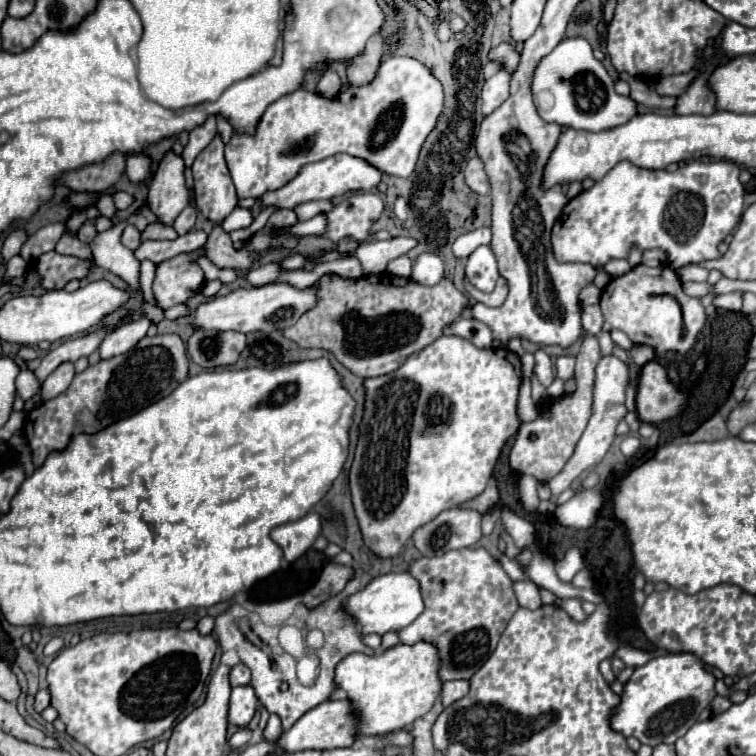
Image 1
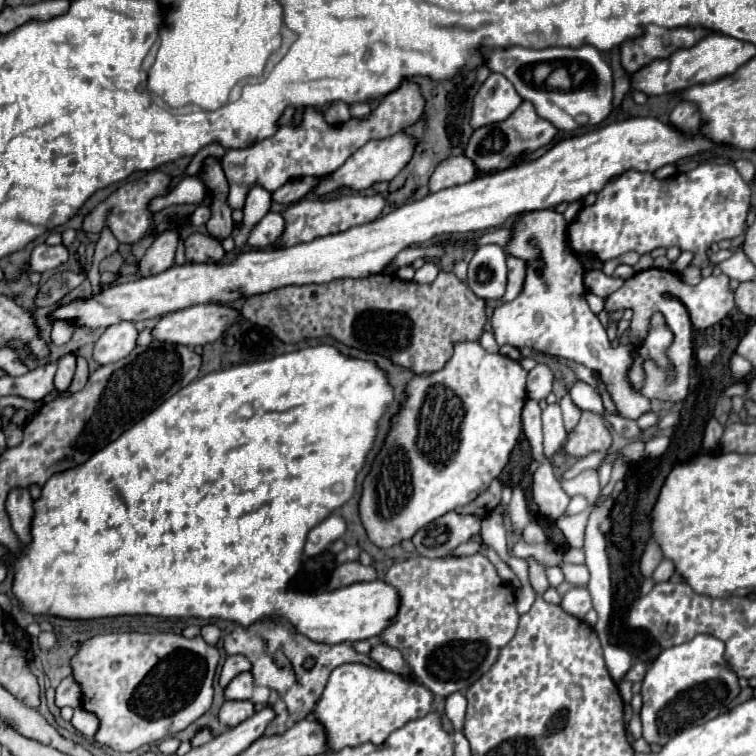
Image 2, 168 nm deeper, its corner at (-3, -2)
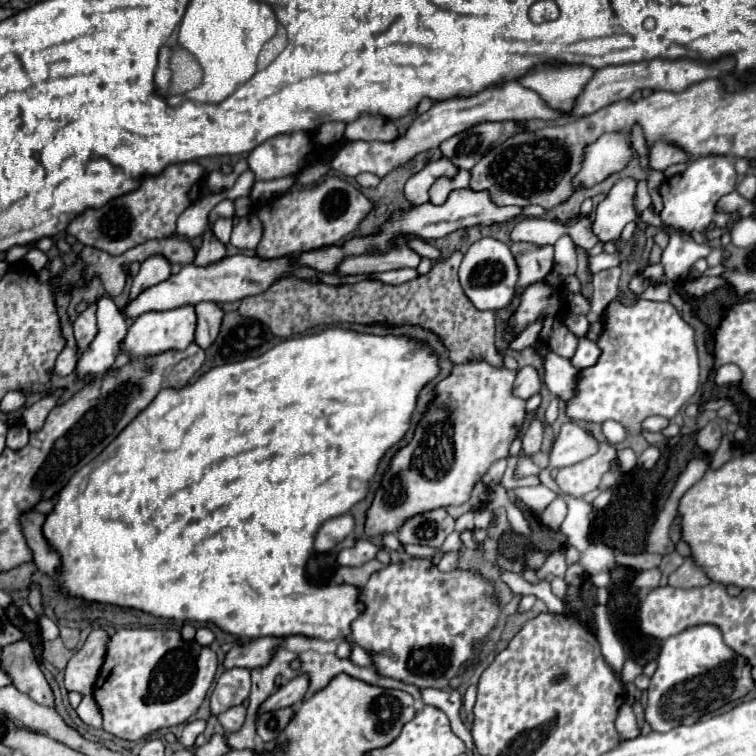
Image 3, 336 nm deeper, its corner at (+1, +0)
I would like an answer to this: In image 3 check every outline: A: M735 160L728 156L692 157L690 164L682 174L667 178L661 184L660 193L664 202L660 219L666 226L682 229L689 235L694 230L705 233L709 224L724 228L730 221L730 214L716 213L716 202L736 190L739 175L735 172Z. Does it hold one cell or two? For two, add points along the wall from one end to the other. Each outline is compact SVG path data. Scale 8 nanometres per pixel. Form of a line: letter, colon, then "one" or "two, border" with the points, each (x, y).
A: one

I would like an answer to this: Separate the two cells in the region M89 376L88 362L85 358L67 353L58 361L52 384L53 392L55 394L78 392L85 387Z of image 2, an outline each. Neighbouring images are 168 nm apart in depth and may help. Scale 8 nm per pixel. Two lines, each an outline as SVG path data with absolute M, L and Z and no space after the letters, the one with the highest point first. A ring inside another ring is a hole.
M67 353L58 361L57 371L52 384L53 392L67 393L76 372L76 355Z
M81 355L76 357L76 372L72 380L71 386L69 386L67 393L78 392L85 387L88 377L90 376L88 369L88 362Z

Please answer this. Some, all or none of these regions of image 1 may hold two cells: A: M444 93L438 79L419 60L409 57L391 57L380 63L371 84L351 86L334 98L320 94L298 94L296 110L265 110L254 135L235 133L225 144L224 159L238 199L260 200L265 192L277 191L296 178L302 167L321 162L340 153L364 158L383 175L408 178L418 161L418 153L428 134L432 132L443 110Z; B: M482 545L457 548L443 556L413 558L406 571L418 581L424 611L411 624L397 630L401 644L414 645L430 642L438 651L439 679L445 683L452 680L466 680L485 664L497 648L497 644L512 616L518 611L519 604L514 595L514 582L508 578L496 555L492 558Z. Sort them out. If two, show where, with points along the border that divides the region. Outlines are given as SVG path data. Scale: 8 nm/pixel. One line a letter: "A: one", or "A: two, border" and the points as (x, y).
A: one
B: one

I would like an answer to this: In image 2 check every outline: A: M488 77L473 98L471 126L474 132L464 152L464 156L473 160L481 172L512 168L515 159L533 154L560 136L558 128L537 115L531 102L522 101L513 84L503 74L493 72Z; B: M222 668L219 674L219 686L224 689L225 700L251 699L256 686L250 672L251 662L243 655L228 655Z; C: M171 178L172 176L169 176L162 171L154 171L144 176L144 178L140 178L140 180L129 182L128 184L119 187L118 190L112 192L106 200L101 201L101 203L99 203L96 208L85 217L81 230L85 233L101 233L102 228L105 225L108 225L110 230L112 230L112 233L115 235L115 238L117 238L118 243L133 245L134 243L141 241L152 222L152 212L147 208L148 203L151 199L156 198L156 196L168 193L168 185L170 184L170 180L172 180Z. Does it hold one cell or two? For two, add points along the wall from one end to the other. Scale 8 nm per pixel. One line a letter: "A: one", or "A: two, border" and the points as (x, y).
A: two, border (522, 101), (506, 118), (494, 123), (481, 125), (474, 129)
B: two, border (249, 671), (241, 671), (224, 689)
C: one

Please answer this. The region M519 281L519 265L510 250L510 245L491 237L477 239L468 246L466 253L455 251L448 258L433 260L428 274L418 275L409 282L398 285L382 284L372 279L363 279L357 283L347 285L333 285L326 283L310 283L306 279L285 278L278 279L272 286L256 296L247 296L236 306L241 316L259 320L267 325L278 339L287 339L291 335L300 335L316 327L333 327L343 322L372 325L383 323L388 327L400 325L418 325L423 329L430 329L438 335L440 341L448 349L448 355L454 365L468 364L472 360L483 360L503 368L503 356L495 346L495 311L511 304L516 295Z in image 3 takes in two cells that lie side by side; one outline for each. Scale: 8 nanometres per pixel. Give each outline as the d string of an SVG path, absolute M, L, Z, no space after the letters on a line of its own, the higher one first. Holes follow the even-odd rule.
M491 237L477 239L468 246L458 271L458 280L469 300L477 310L501 310L511 304L519 281L519 265L510 250L510 245Z
M455 251L448 258L437 258L433 260L428 274L418 275L398 285L363 279L357 283L330 286L326 283L310 283L306 279L280 278L262 294L240 300L236 310L241 316L267 325L279 340L313 331L318 326L333 327L342 322L360 325L383 323L388 327L418 325L438 335L454 365L483 360L495 368L503 368L503 356L495 346L494 312L477 310L458 280L463 256L464 253Z

